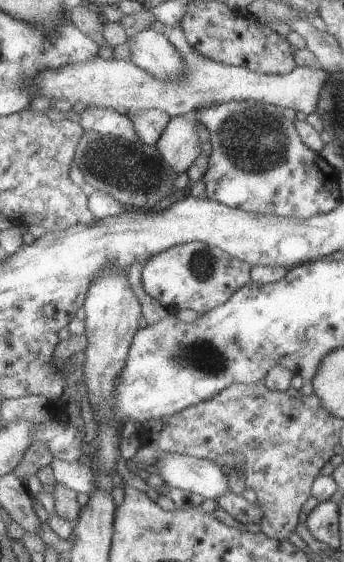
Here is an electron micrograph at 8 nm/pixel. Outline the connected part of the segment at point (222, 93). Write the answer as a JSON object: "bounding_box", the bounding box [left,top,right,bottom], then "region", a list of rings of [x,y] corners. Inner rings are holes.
{"bounding_box":[34,26,328,117],"region":[[[176,26],[168,33],[176,50],[184,56],[188,70],[184,78],[156,78],[148,70],[139,68],[131,60],[104,60],[94,58],[94,62],[78,62],[68,64],[56,70],[44,70],[34,82],[35,96],[54,100],[69,101],[72,105],[84,104],[87,106],[106,106],[116,110],[146,110],[158,108],[168,112],[170,117],[198,112],[208,106],[220,106],[233,101],[262,102],[290,108],[294,112],[305,115],[316,113],[319,101],[320,88],[328,80],[328,72],[319,67],[297,67],[284,74],[258,73],[248,68],[226,65],[202,56],[186,40],[184,28]]]}

